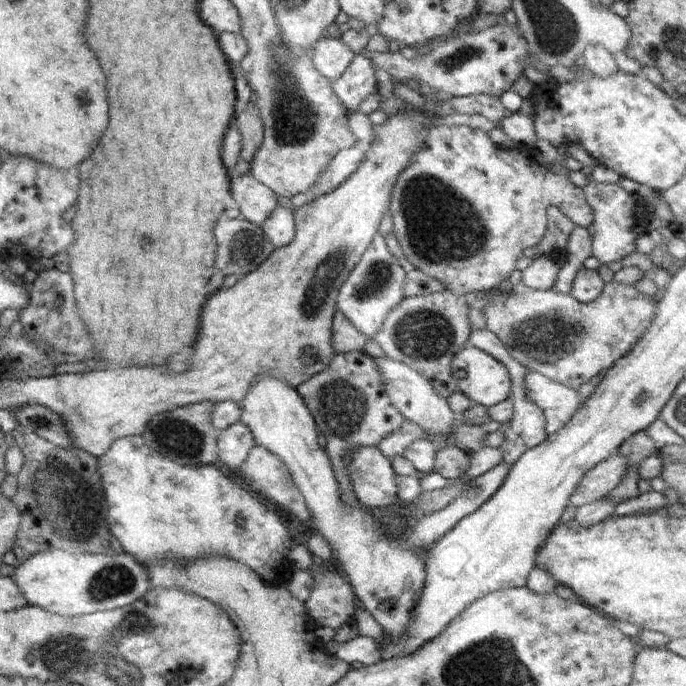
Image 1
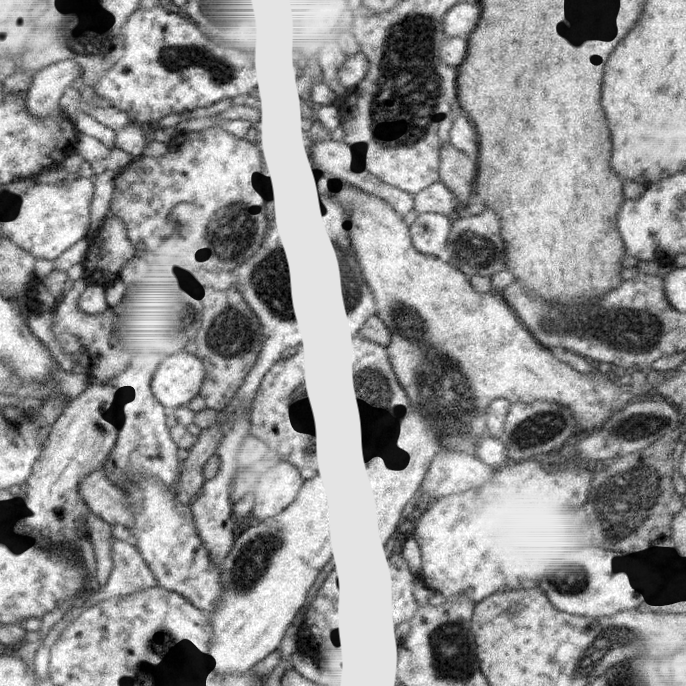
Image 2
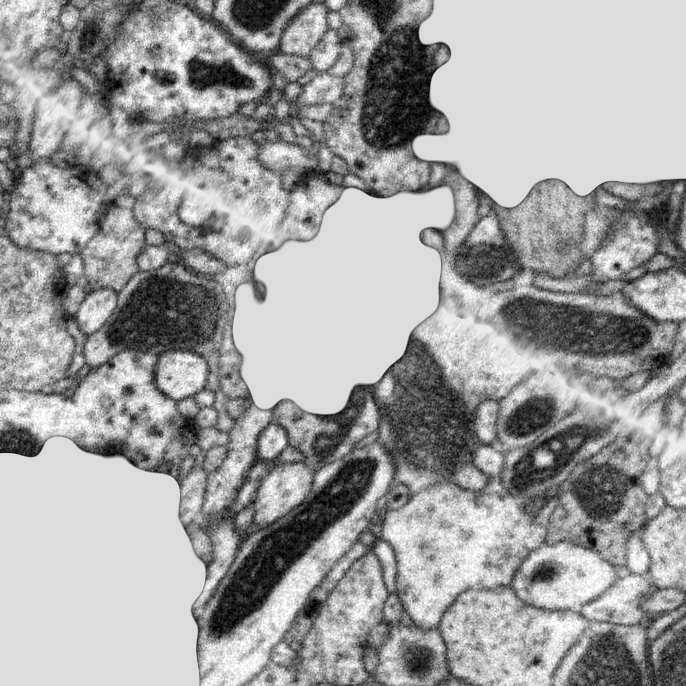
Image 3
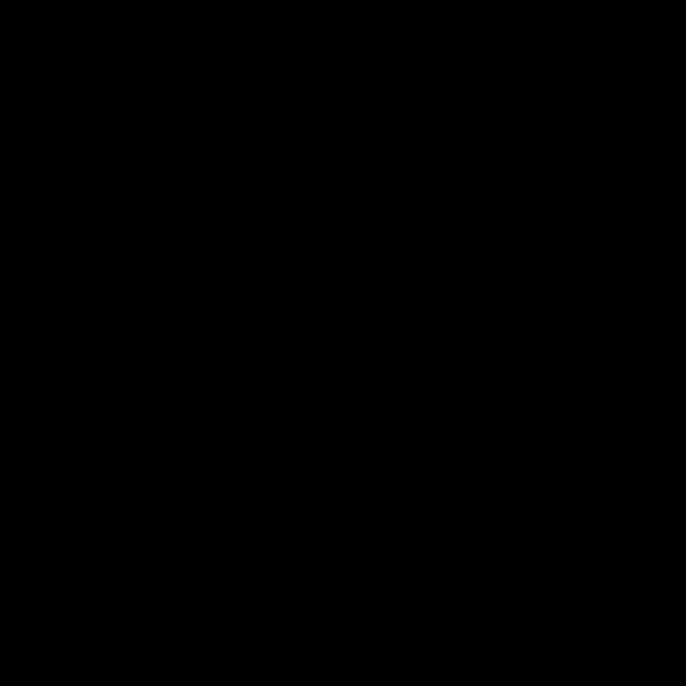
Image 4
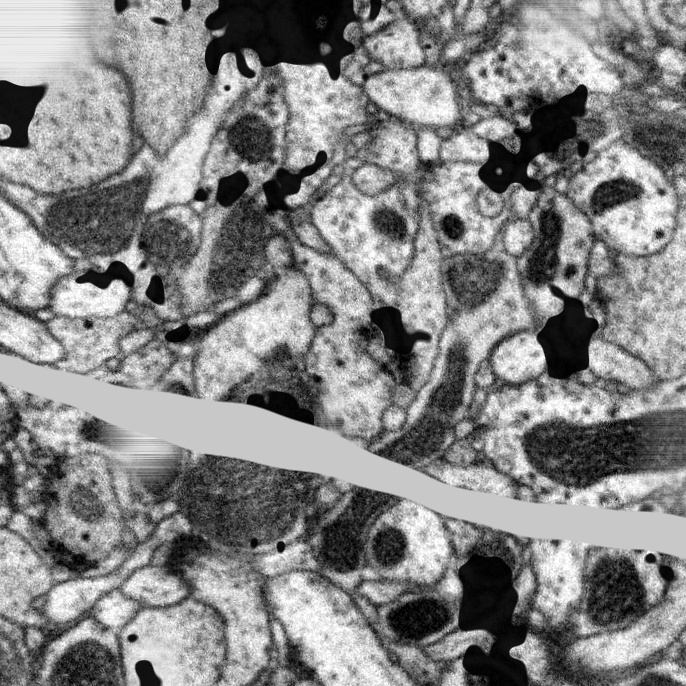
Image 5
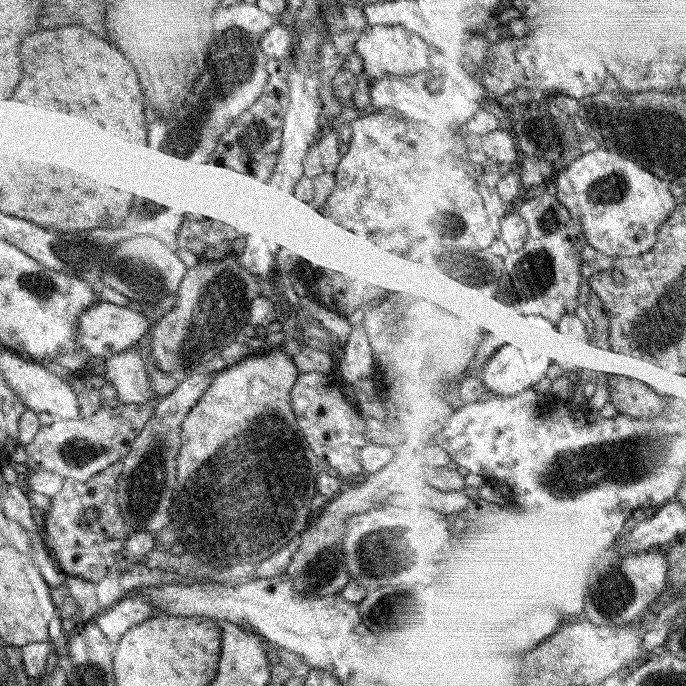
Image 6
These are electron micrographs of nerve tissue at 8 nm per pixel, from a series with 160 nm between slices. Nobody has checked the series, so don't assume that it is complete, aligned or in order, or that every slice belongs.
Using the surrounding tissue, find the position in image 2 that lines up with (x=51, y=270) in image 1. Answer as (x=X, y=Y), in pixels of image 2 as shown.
(x=655, y=268)

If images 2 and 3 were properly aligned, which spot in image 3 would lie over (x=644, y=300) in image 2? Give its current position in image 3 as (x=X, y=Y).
(x=630, y=306)

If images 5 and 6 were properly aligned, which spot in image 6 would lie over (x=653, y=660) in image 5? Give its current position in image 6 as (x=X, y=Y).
(x=651, y=647)

